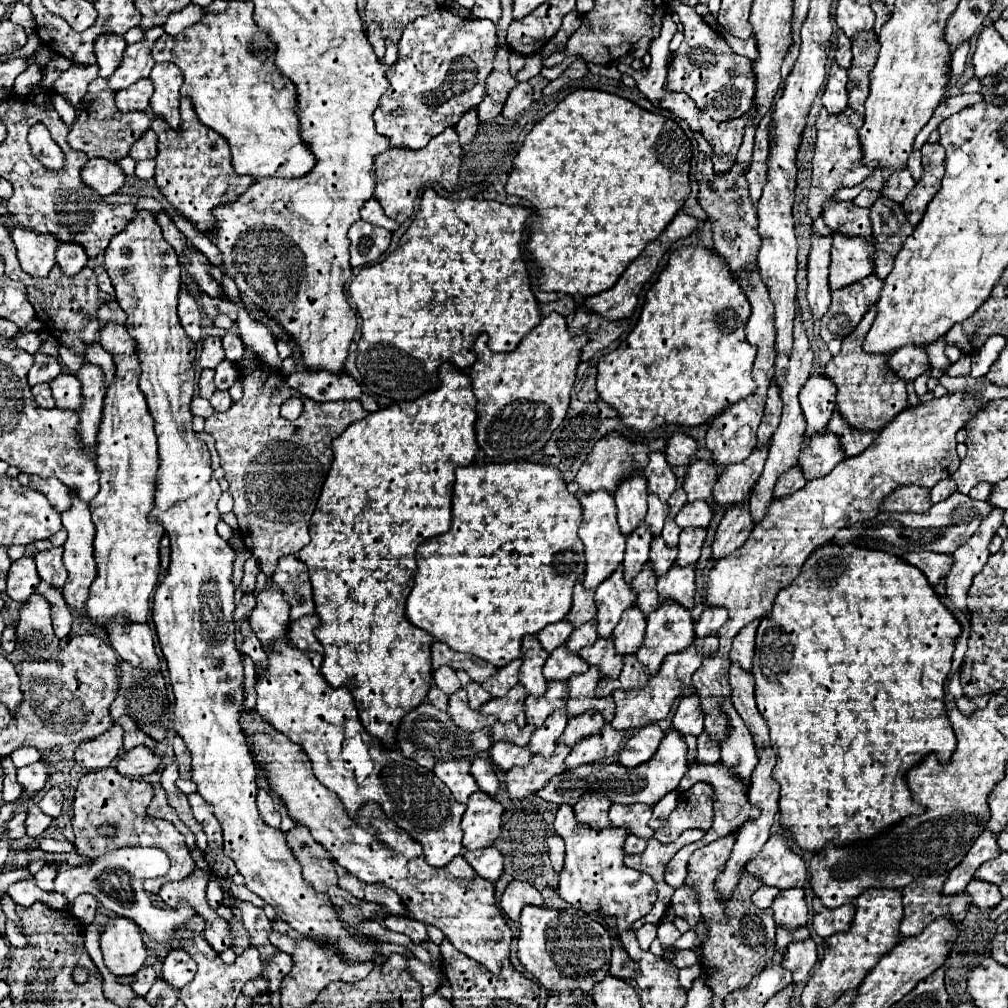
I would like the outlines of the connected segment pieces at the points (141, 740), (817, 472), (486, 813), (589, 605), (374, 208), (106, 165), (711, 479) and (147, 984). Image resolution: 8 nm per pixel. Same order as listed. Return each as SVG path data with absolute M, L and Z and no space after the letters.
M121 717L117 723L119 723L119 725L123 727L123 731L125 731L125 735L123 735L125 749L133 749L133 747L137 747L137 745L145 745L145 747L149 747L151 751L155 749L157 743L155 743L151 737L147 737L143 731L139 731L139 727L135 725L133 719Z
M831 431L827 435L819 435L819 439L811 439L811 443L803 443L803 451L799 455L799 465L807 481L827 475L839 461L843 461L843 449Z
M475 791L461 819L463 829L463 847L479 849L491 847L501 833L501 815L503 807L483 791Z
M581 579L575 583L575 593L573 593L573 607L567 613L567 621L577 629L583 623L591 621L595 617L595 601L593 601L593 591L583 589Z
M369 199L363 207L361 207L361 217L379 225L379 227L385 227L387 231L397 231L401 227L401 223L397 223L395 219L389 219L383 211L383 207L379 205L377 199Z
M89 159L81 169L81 179L99 195L111 195L123 187L125 173L117 163L107 159Z
M693 461L683 481L683 489L687 493L687 501L709 499L713 485L717 481L717 467L707 461Z
M143 967L137 975L135 975L135 981L131 983L131 989L139 995L139 997L145 997L147 995L147 991L151 989L151 983L155 981L155 971L153 971L153 967Z

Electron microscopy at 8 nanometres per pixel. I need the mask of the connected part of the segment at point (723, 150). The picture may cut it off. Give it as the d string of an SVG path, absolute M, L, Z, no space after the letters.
M699 111L701 135L713 145L713 165L715 173L725 173L735 163L735 153L743 139L743 129L747 125L747 115L735 121L715 121L707 115L707 111Z

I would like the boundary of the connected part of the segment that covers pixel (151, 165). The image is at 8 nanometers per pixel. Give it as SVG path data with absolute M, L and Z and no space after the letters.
M145 159L139 161L135 167L135 175L141 179L151 179L155 175L155 159Z

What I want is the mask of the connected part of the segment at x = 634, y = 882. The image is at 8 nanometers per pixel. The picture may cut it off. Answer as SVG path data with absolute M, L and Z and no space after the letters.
M559 805L555 817L555 833L563 837L567 845L565 865L559 873L559 895L567 903L587 913L603 911L605 915L617 917L617 921L637 921L647 911L651 911L657 899L655 881L649 875L623 865L623 843L627 831L619 827L593 831L591 827L583 827L575 821L573 809L569 805Z

